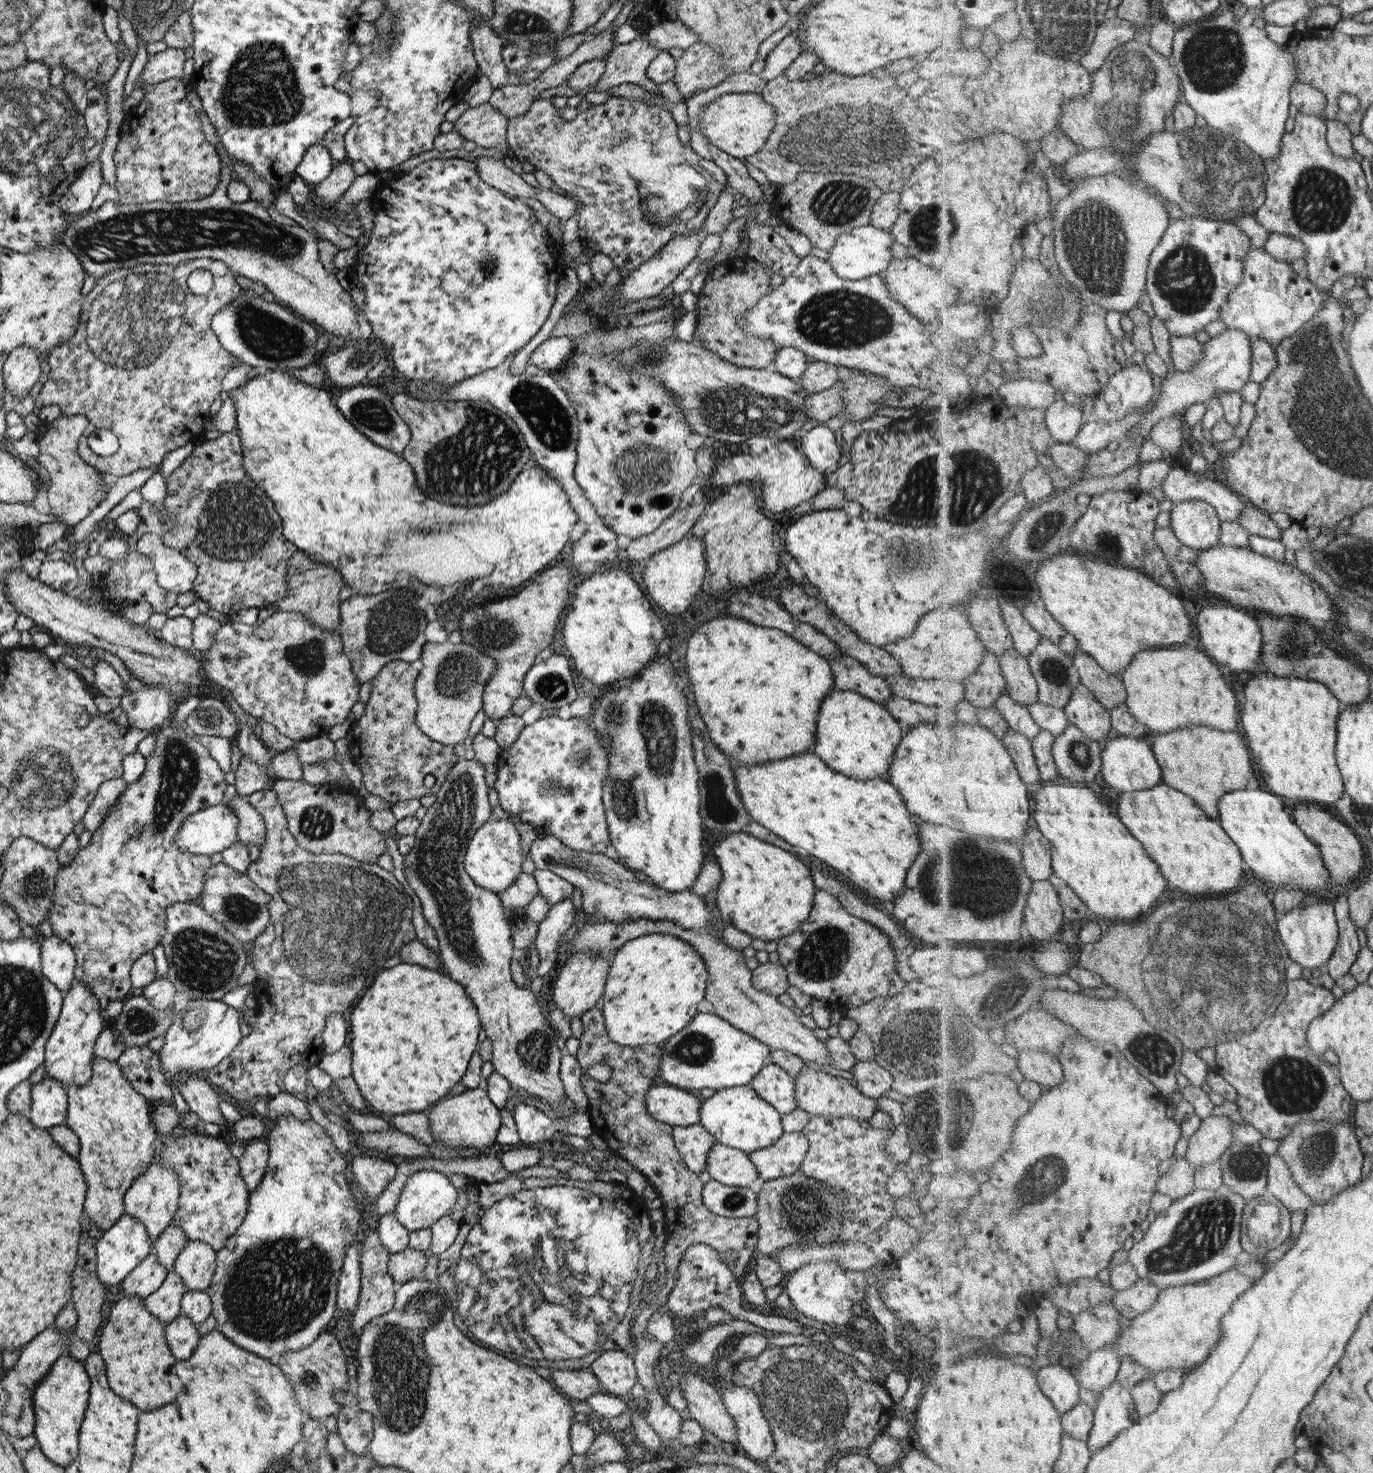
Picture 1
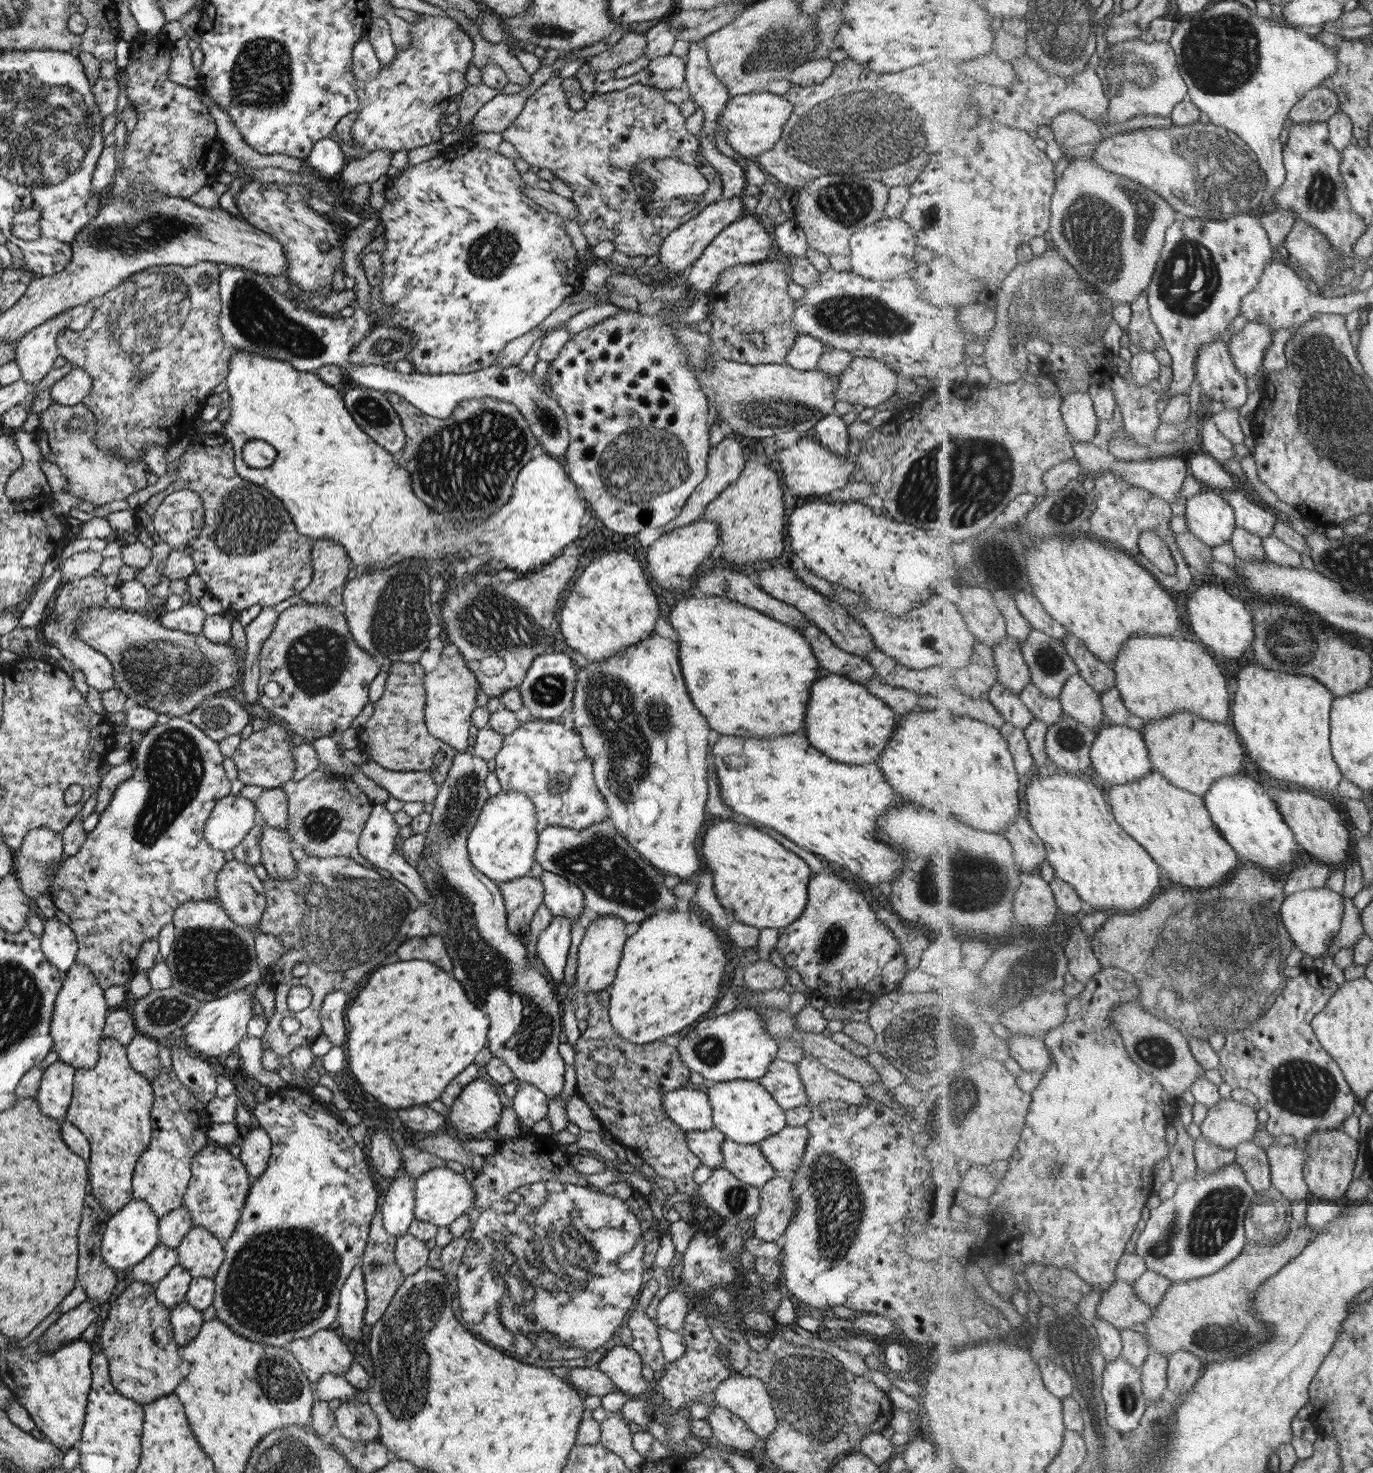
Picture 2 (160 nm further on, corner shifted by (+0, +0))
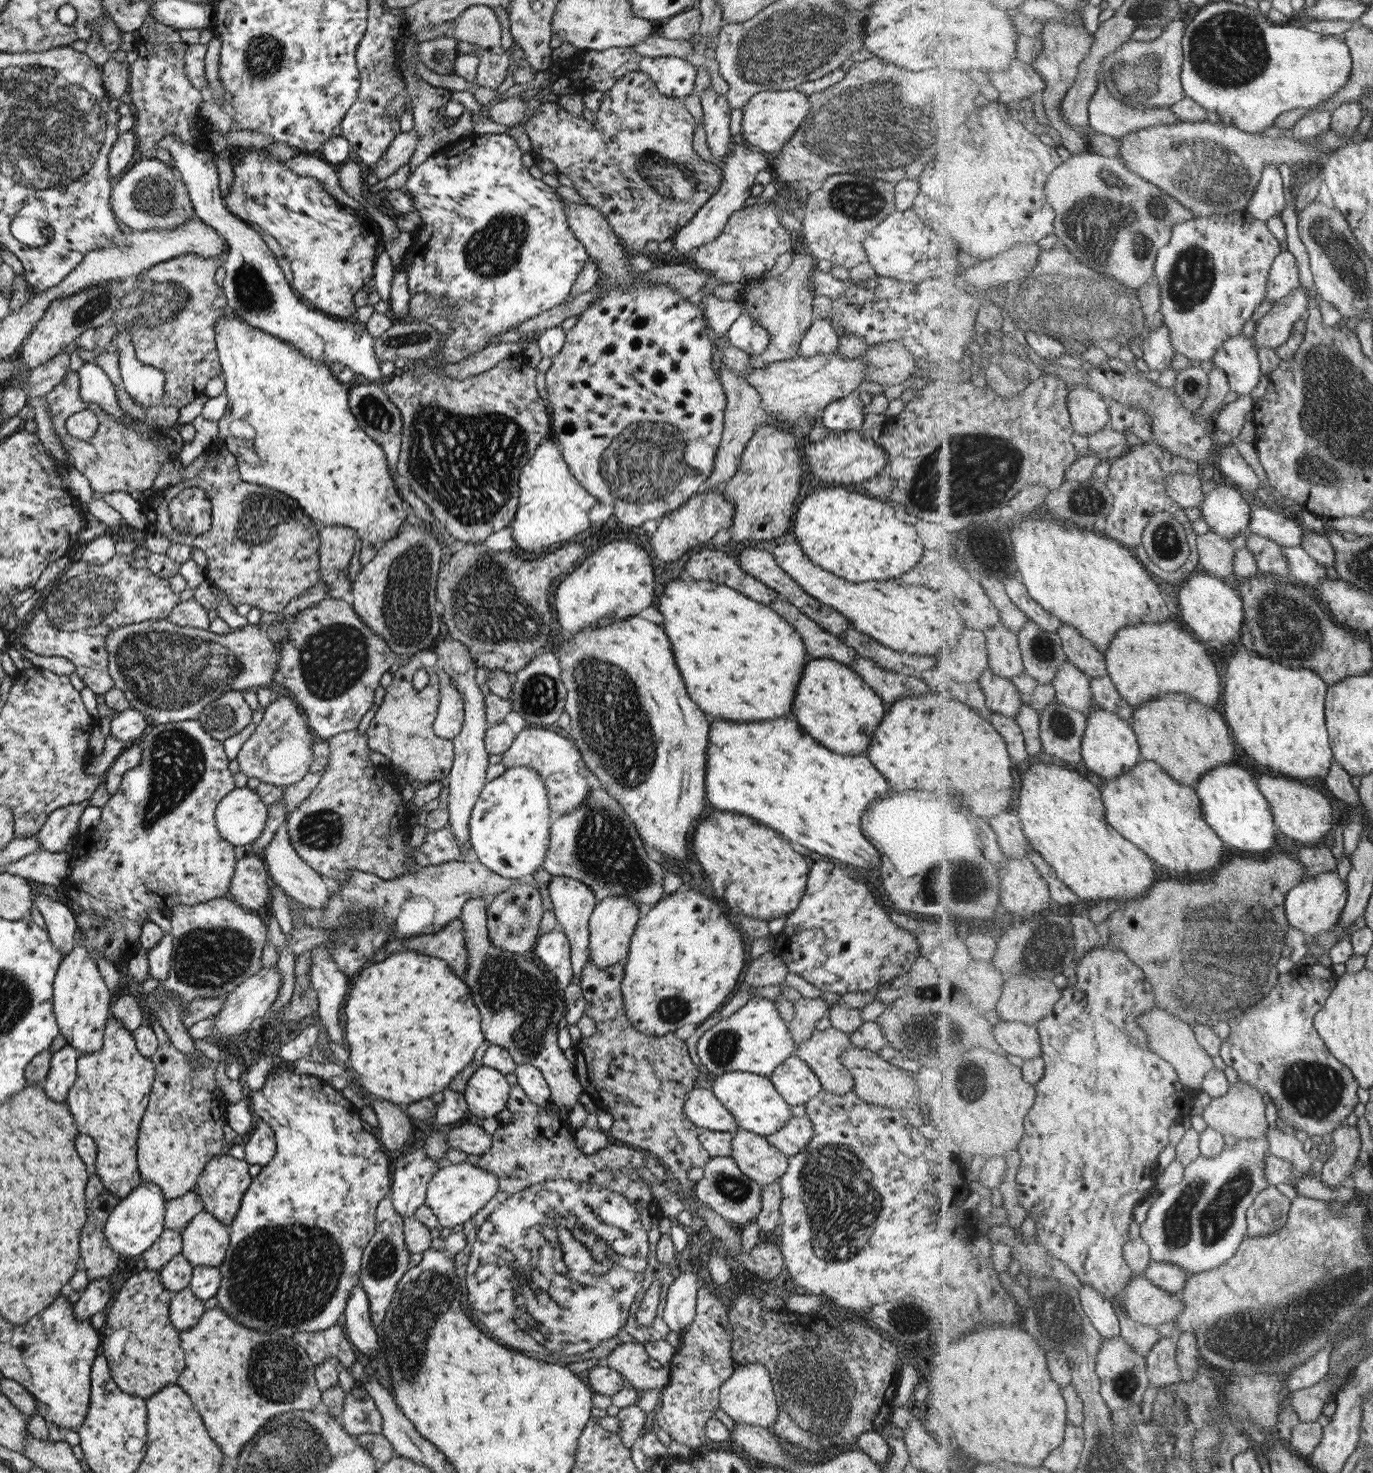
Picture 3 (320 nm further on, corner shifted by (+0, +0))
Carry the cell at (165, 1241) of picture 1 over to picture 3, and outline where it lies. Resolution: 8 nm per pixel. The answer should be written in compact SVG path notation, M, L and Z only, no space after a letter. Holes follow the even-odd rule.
M193 1191L183 1193L181 1196L164 1201L163 1226L165 1229L179 1230L183 1228L192 1216L203 1208L203 1203Z

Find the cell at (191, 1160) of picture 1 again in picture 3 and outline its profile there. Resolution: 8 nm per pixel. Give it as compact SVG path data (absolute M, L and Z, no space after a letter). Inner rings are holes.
M227 1152L208 1160L191 1190L203 1203L202 1210L211 1213L221 1224L228 1226L238 1211L245 1189L252 1181L252 1168L243 1159L235 1159Z

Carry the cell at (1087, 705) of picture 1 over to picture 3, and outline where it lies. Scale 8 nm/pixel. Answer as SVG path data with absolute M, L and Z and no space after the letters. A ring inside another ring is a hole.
M1067 660L1052 682L1056 688L1056 698L1068 707L1089 714L1094 700L1090 685L1092 680Z

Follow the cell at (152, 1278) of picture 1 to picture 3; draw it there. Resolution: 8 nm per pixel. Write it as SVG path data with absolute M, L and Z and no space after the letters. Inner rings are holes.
M163 1228L159 1238L142 1252L145 1269L158 1271L172 1256L182 1249L180 1231Z

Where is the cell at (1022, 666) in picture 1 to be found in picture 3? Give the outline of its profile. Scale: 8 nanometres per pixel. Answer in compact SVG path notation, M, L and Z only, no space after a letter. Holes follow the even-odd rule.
M1003 622L997 623L993 628L985 630L988 640L988 659L990 660L990 671L1001 678L1013 679L1015 676L1021 676L1026 673L1024 660L1022 657L1022 649L1020 648L1020 640L1018 633L1007 628Z

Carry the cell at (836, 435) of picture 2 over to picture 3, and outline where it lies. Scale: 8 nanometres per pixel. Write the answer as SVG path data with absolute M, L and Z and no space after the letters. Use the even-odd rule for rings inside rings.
M857 392L834 400L822 410L822 425L831 429L831 432L857 430L864 419L863 407Z

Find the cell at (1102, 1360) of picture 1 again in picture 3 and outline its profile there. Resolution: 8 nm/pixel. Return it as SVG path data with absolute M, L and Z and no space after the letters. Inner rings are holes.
M1083 1282L1082 1286L1079 1295L1082 1299L1083 1308L1103 1338L1108 1339L1121 1335L1120 1318L1112 1300L1103 1298L1103 1294L1095 1292L1093 1288L1089 1288L1089 1285Z

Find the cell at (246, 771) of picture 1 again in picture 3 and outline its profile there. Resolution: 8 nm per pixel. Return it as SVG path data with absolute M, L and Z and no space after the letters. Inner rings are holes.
M282 695L271 701L262 710L262 719L255 725L254 731L245 739L236 754L238 770L247 778L255 777L267 784L286 787L301 780L308 772L313 760L312 746L317 741L308 724L298 709L296 702L289 695Z

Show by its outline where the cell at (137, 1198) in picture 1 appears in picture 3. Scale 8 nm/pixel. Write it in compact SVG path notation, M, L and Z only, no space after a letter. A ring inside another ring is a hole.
M169 1041L159 1045L148 1059L153 1064L154 1078L140 1120L136 1161L140 1180L154 1182L166 1201L191 1191L205 1163L228 1149L222 1129L228 1104L215 1082L220 1060L203 1055L200 1061L190 1062Z

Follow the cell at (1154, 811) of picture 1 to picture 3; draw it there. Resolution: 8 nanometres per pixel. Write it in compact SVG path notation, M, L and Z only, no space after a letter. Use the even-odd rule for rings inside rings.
M1141 760L1134 769L1121 776L1103 781L1100 787L1109 821L1127 840L1137 844L1159 864L1177 870L1178 876L1205 876L1225 863L1225 844L1205 819L1202 800L1195 788L1175 780L1158 762Z

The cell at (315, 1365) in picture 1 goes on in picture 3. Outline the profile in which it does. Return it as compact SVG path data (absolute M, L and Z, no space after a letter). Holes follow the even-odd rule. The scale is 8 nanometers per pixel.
M336 1323L320 1331L296 1332L292 1337L307 1353L314 1366L328 1356L337 1357L341 1367L350 1367L355 1362L353 1346Z

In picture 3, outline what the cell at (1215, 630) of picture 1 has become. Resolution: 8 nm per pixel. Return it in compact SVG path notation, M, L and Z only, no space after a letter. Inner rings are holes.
M1195 572L1181 583L1178 599L1182 618L1201 640L1209 640L1209 642L1217 640L1223 646L1227 646L1235 642L1237 636L1240 636L1246 613L1239 589L1235 588L1229 580Z

